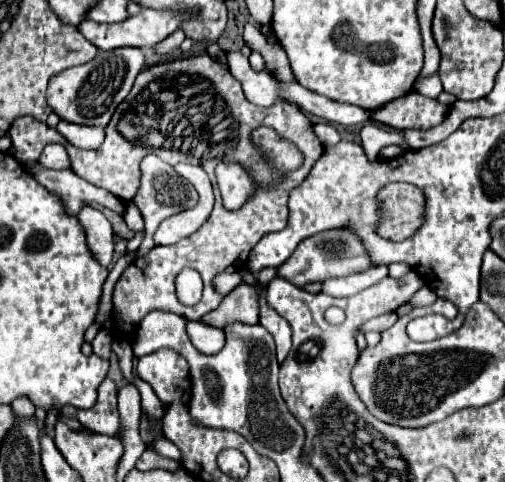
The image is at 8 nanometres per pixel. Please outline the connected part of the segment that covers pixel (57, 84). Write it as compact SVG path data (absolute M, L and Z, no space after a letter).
M116 48L112 52L100 52L88 64L56 74L48 84L48 104L62 120L104 128L110 122L116 106L132 90L132 84L142 68L144 52L140 48Z

